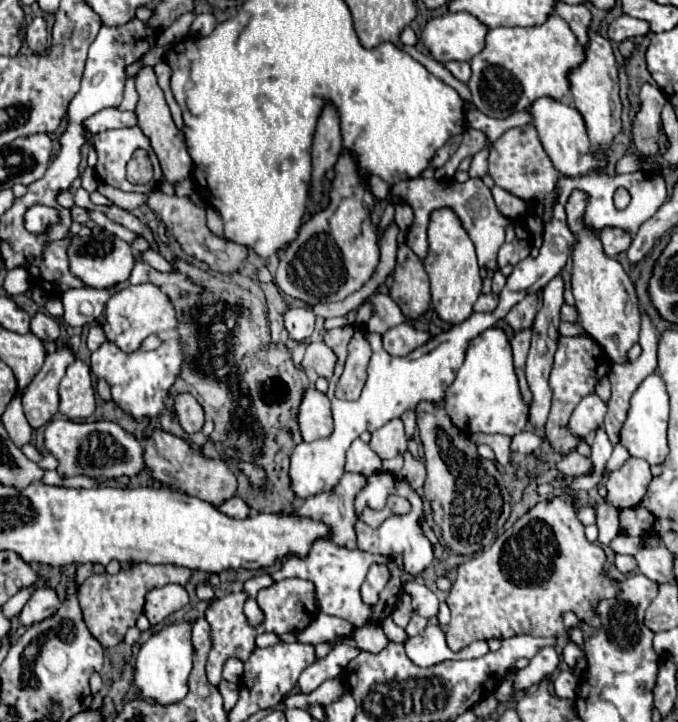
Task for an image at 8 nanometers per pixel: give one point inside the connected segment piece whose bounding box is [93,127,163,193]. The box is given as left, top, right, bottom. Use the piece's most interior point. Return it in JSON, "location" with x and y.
{"location":[114,148]}

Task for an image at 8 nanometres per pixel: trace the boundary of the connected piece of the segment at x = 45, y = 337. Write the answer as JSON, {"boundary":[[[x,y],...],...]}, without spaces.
{"boundary":[[[35,313],[31,319],[31,331],[42,341],[56,342],[60,338],[60,328],[53,317],[45,313]]]}

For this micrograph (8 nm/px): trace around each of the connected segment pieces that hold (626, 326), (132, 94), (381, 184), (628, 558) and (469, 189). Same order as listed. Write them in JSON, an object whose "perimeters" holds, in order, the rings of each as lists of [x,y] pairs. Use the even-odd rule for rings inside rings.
{"perimeters":[[[[573,191],[567,205],[567,227],[575,235],[575,247],[571,251],[573,259],[573,275],[571,275],[571,289],[575,297],[575,307],[579,309],[579,321],[583,329],[597,339],[597,343],[607,353],[609,361],[613,363],[627,363],[627,351],[637,343],[639,339],[639,307],[637,307],[637,295],[635,287],[621,267],[621,263],[609,255],[605,255],[603,245],[593,229],[589,229],[583,223],[587,207],[587,193],[585,191]]],[[[127,79],[127,85],[125,85],[125,97],[123,97],[123,103],[119,105],[119,109],[125,109],[125,111],[133,111],[137,105],[137,91],[135,91],[135,79]]],[[[369,175],[367,177],[367,183],[369,183],[369,187],[371,187],[371,191],[373,191],[373,195],[377,197],[377,199],[385,199],[387,197],[387,191],[389,191],[389,185],[381,179],[381,177],[377,177],[377,175]]],[[[617,555],[615,565],[617,565],[617,569],[621,573],[633,573],[637,569],[637,563],[635,563],[633,555]]],[[[415,177],[415,179],[407,179],[407,181],[395,183],[393,185],[393,195],[395,195],[397,203],[405,201],[413,209],[413,213],[415,213],[413,225],[409,227],[409,233],[407,233],[407,245],[413,249],[413,253],[419,259],[427,257],[427,249],[429,249],[427,225],[429,225],[431,213],[437,211],[437,209],[449,207],[449,209],[453,209],[457,213],[463,229],[467,231],[467,235],[471,237],[471,241],[475,245],[479,267],[481,269],[493,269],[493,271],[497,269],[497,251],[503,245],[505,229],[511,225],[511,221],[497,211],[495,201],[491,197],[491,191],[489,191],[489,187],[483,185],[481,179],[469,179],[465,183],[457,183],[453,179],[435,181],[435,179]]]]}

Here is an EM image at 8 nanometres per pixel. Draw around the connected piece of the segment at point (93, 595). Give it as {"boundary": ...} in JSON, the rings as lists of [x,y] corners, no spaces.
{"boundary":[[[129,563],[123,565],[117,575],[91,575],[85,579],[85,583],[79,587],[81,595],[81,609],[83,609],[83,619],[93,633],[95,639],[103,647],[115,647],[123,641],[127,629],[129,629],[129,619],[131,627],[135,625],[137,617],[143,613],[143,603],[145,595],[149,591],[147,585],[155,587],[165,587],[169,583],[175,585],[185,585],[191,577],[191,569],[187,567],[175,567],[175,565],[151,565],[151,563]]]}

